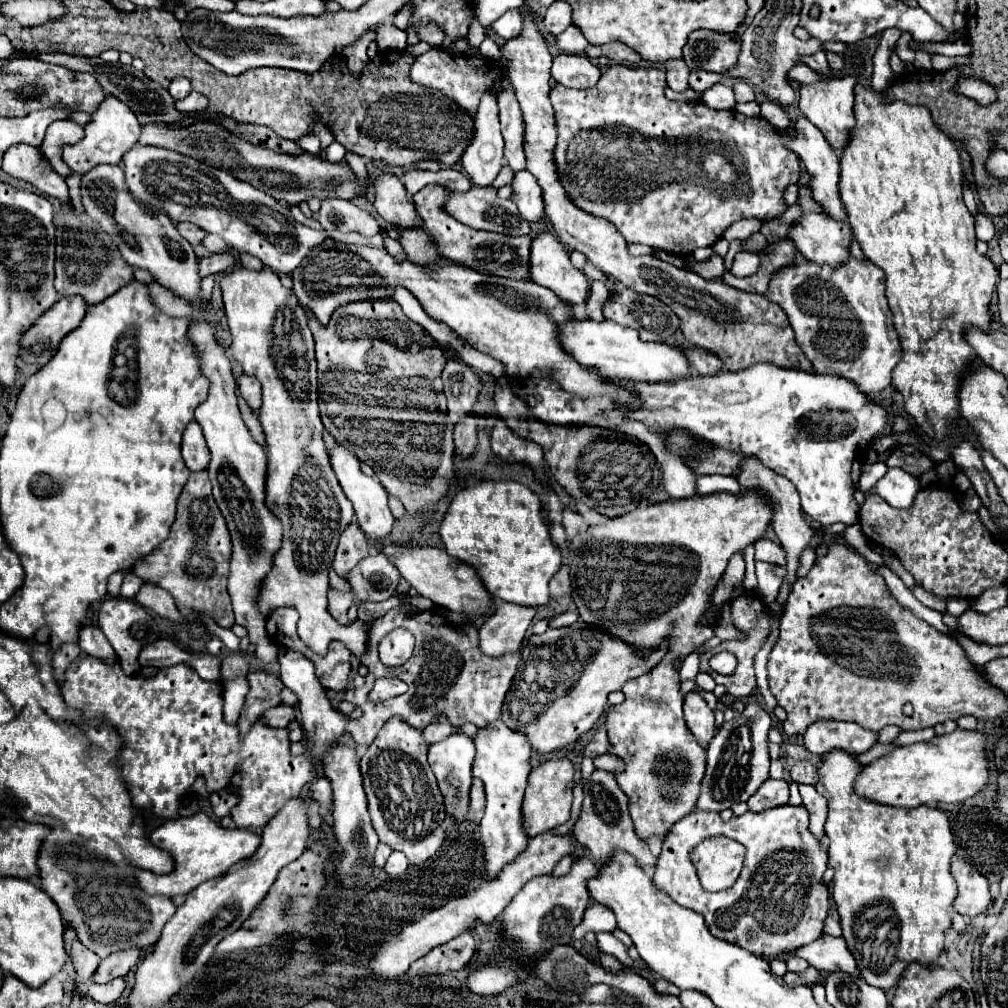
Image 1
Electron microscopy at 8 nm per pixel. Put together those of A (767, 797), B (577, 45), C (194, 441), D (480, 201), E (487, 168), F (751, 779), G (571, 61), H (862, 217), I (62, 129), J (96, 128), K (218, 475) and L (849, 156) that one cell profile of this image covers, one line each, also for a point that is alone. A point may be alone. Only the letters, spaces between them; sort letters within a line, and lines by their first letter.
A
B
C
D
E
F
G
H L
I
J
K

